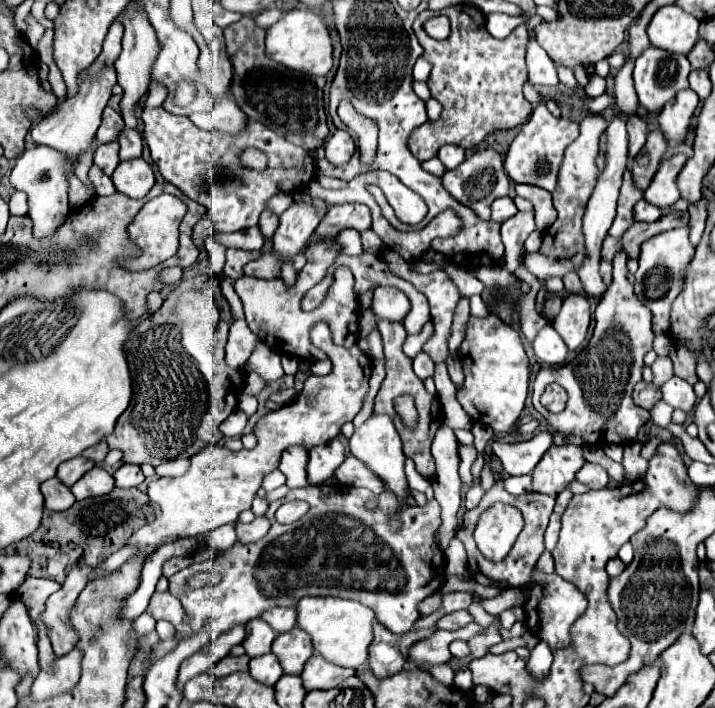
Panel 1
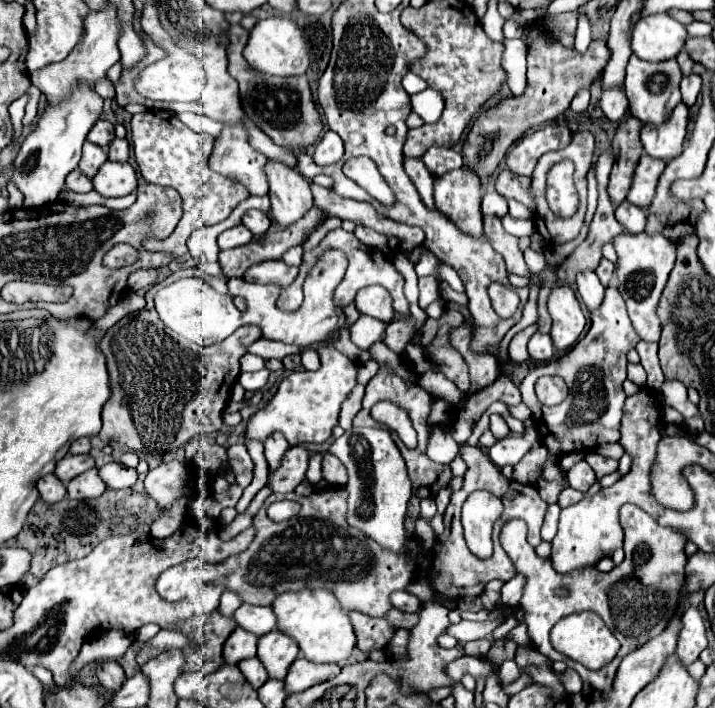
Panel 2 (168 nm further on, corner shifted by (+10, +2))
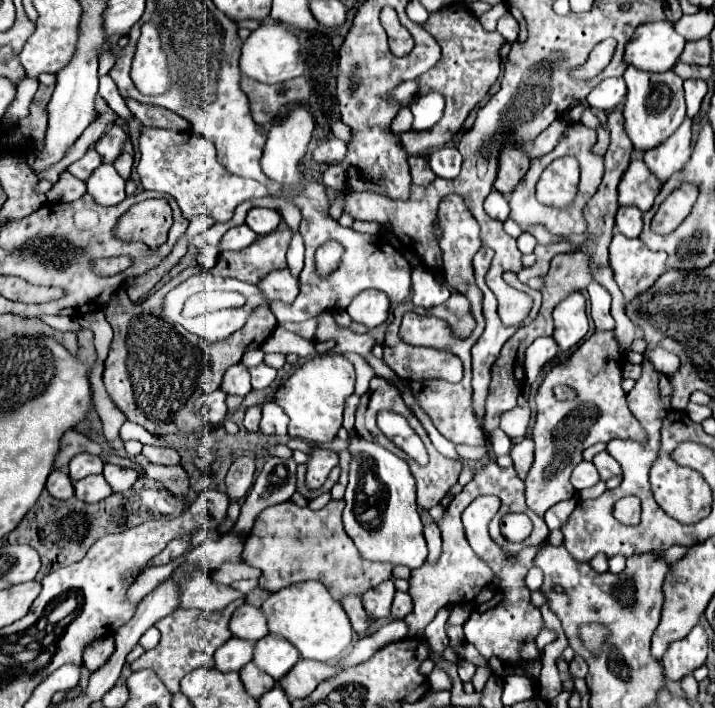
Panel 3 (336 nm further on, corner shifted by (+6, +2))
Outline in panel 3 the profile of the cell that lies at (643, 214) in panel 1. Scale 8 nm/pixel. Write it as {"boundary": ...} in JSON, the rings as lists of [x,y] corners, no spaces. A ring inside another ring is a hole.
{"boundary":[[[627,206],[627,208],[619,208],[617,216],[615,216],[615,226],[617,230],[627,236],[627,238],[637,238],[643,230],[643,220],[641,220],[641,210]]]}

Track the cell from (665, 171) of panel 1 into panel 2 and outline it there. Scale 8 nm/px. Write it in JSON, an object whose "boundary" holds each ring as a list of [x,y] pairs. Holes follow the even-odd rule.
{"boundary":[[[643,154],[639,164],[637,164],[627,200],[635,206],[647,208],[655,196],[655,186],[657,186],[657,180],[659,180],[663,168],[665,168],[663,160],[657,160],[657,158]]]}

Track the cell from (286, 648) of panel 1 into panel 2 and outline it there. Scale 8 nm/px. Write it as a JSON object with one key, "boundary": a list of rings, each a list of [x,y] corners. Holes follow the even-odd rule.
{"boundary":[[[279,630],[261,636],[257,642],[257,656],[267,668],[269,678],[285,680],[289,666],[293,664],[297,654],[299,654],[297,642],[291,636],[281,634]]]}

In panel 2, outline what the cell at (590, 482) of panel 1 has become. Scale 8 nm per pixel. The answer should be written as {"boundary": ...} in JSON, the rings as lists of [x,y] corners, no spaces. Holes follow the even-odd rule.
{"boundary":[[[581,460],[579,464],[575,464],[567,472],[565,478],[567,478],[567,482],[569,482],[571,488],[575,488],[579,492],[587,492],[587,488],[595,482],[595,472],[593,472],[593,468],[585,460]]]}

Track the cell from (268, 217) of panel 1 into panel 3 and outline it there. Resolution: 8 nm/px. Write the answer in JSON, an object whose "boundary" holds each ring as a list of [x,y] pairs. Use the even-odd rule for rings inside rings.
{"boundary":[[[251,208],[247,214],[247,226],[259,236],[273,232],[279,226],[279,222],[281,222],[279,212],[271,208]]]}

